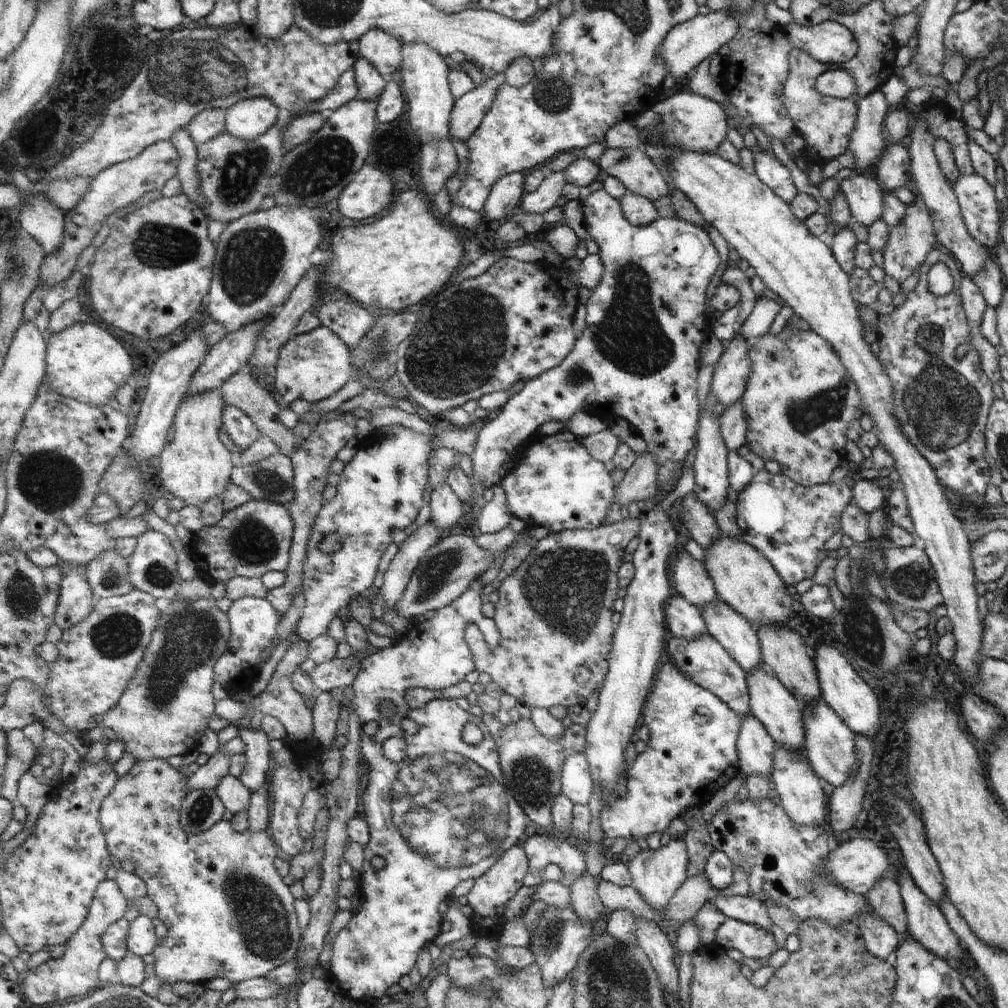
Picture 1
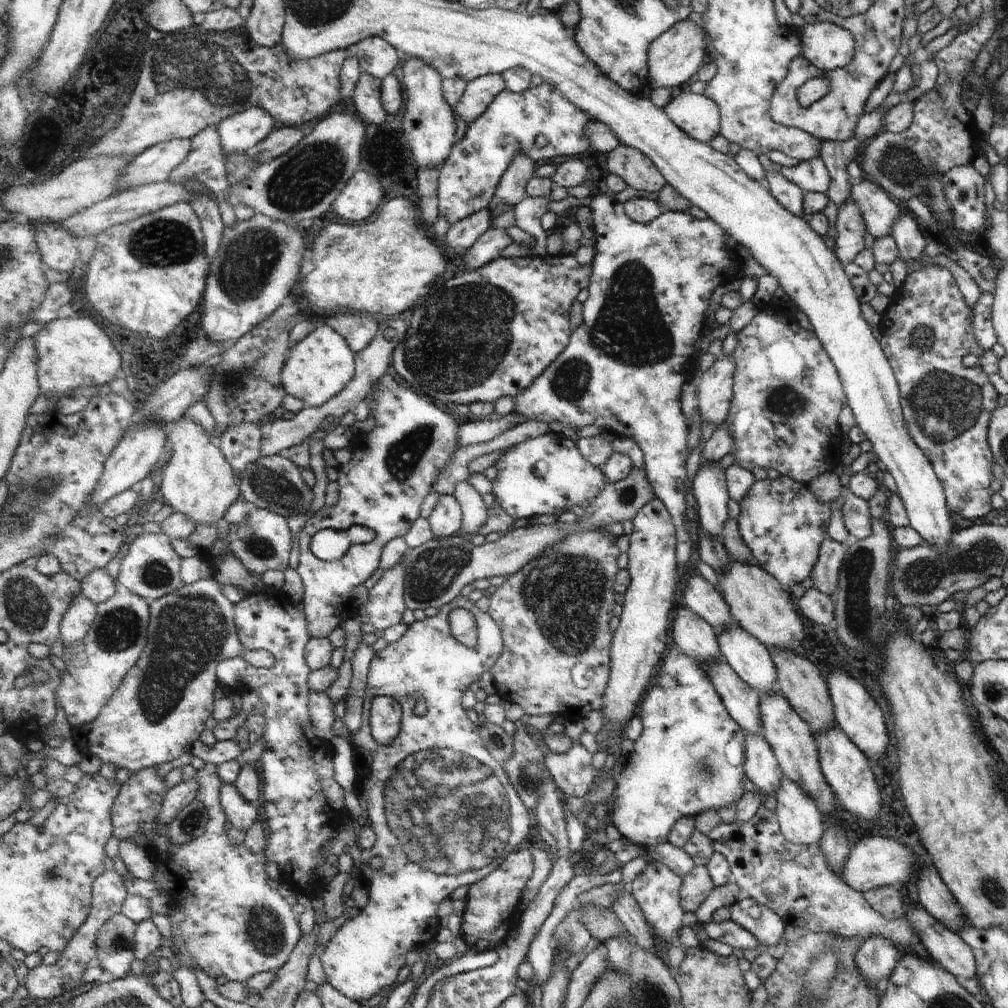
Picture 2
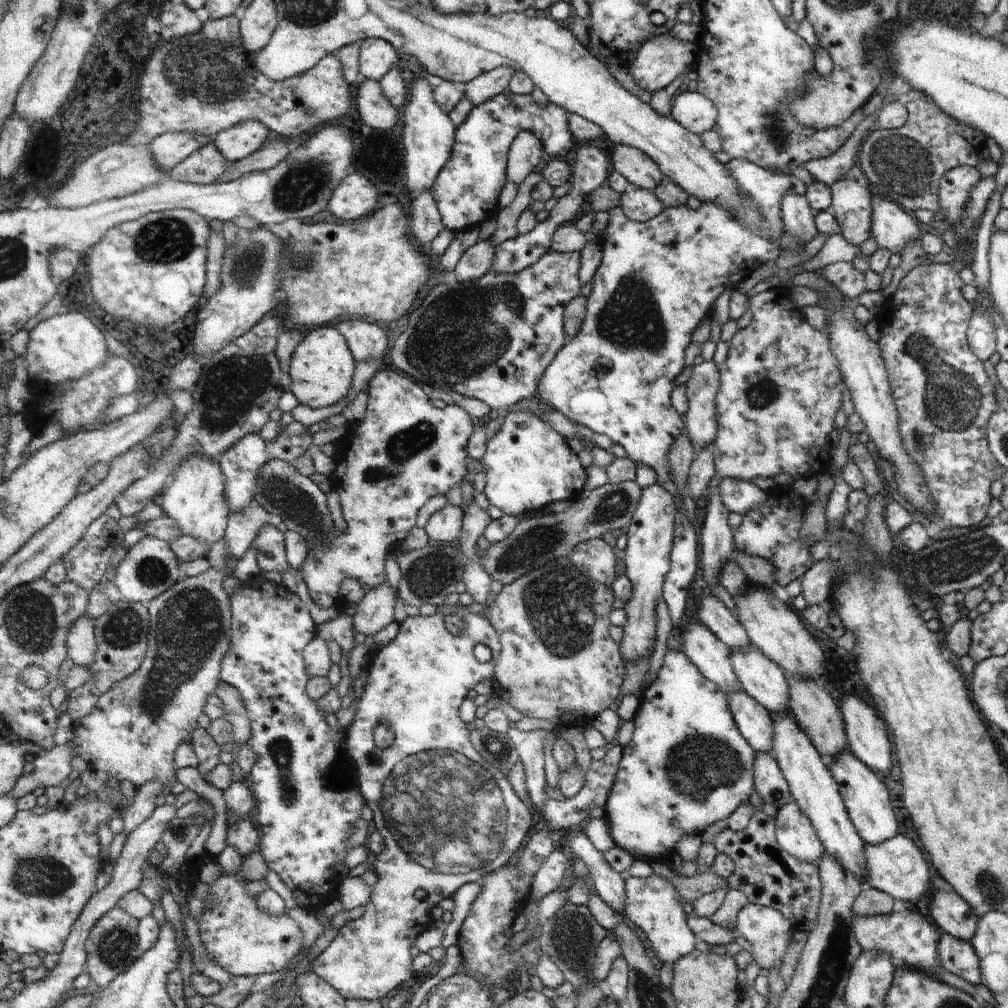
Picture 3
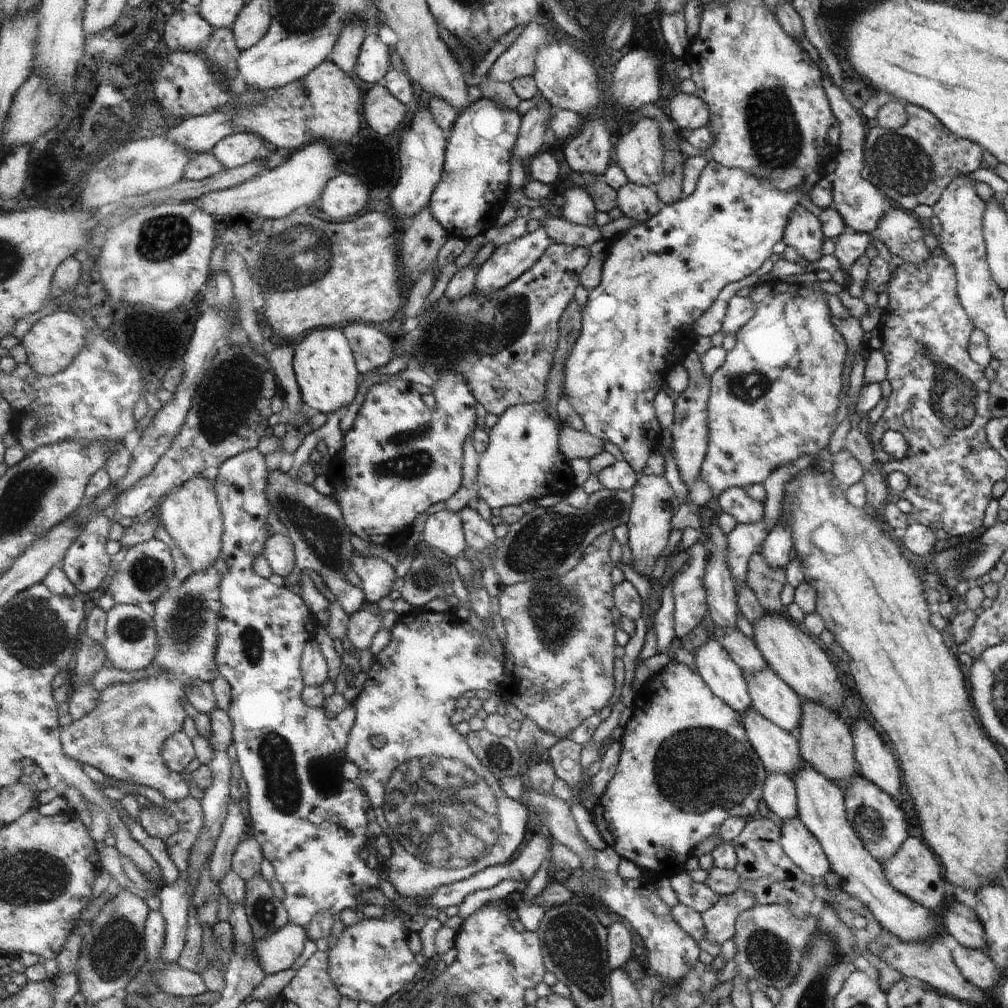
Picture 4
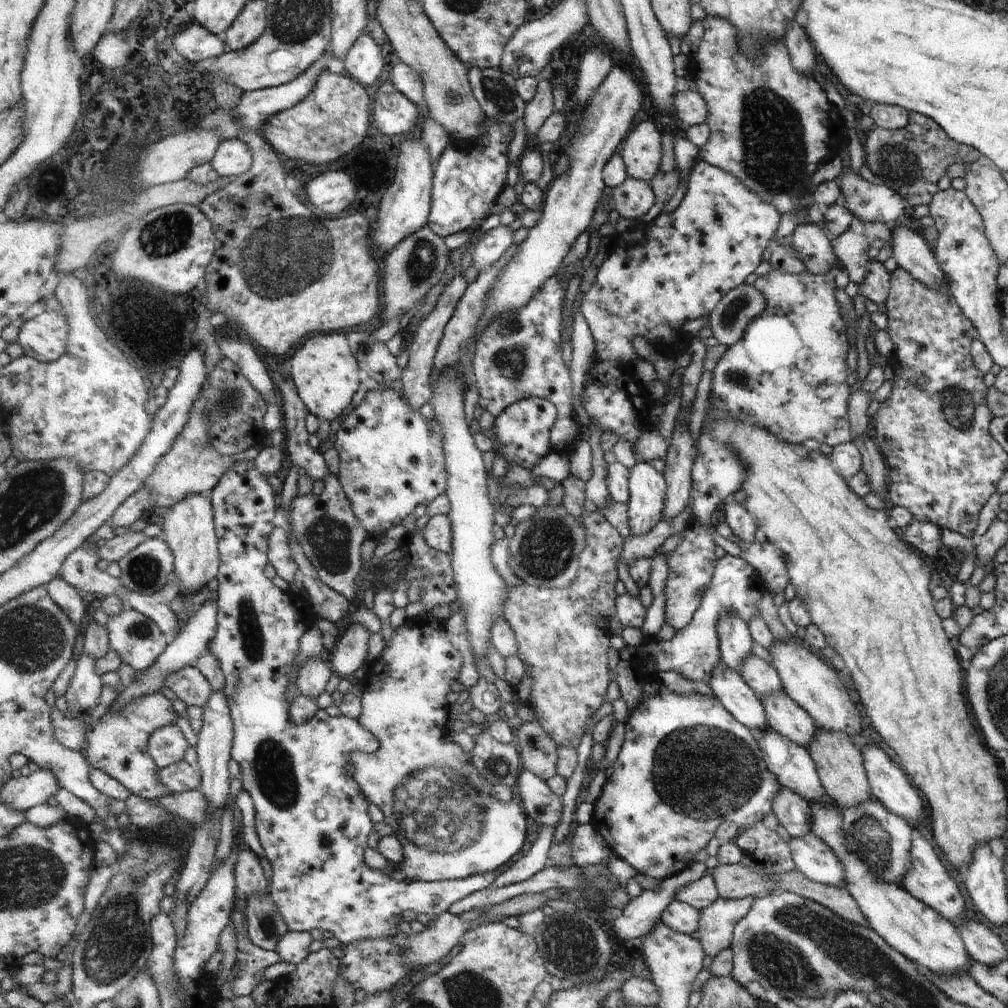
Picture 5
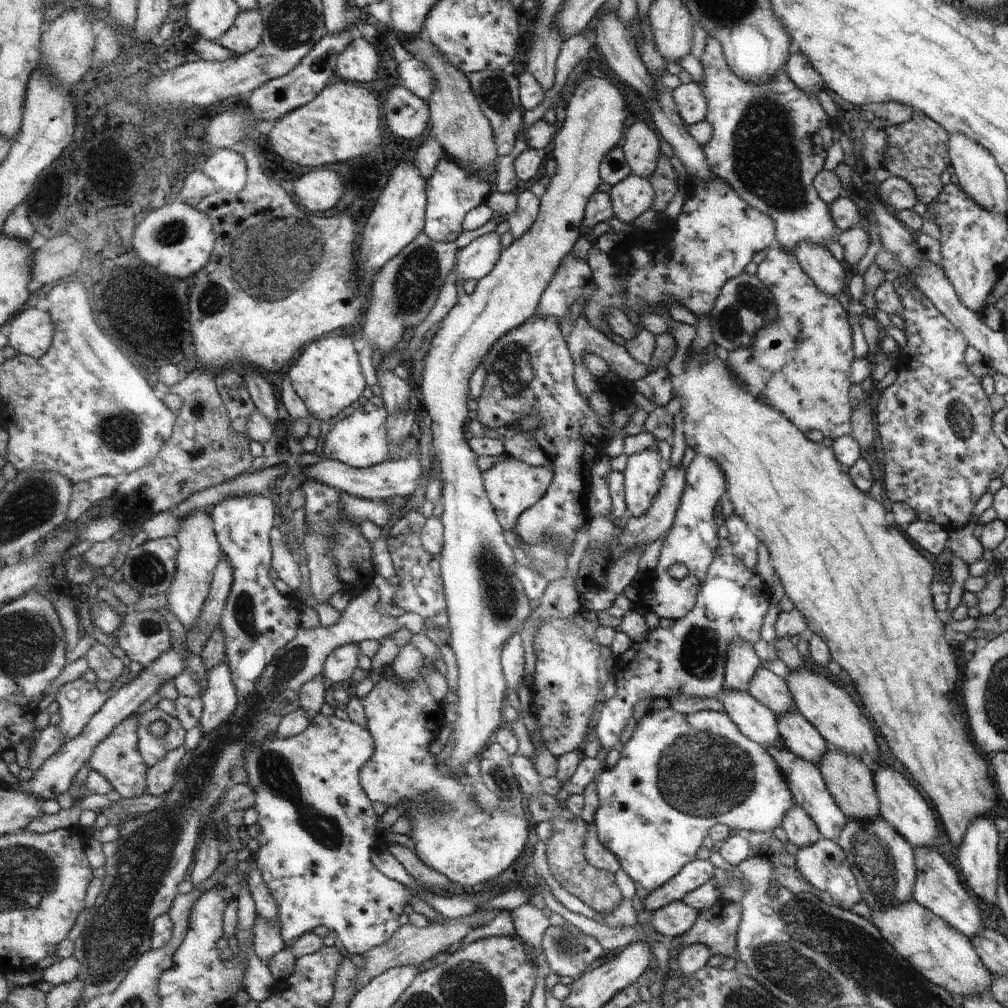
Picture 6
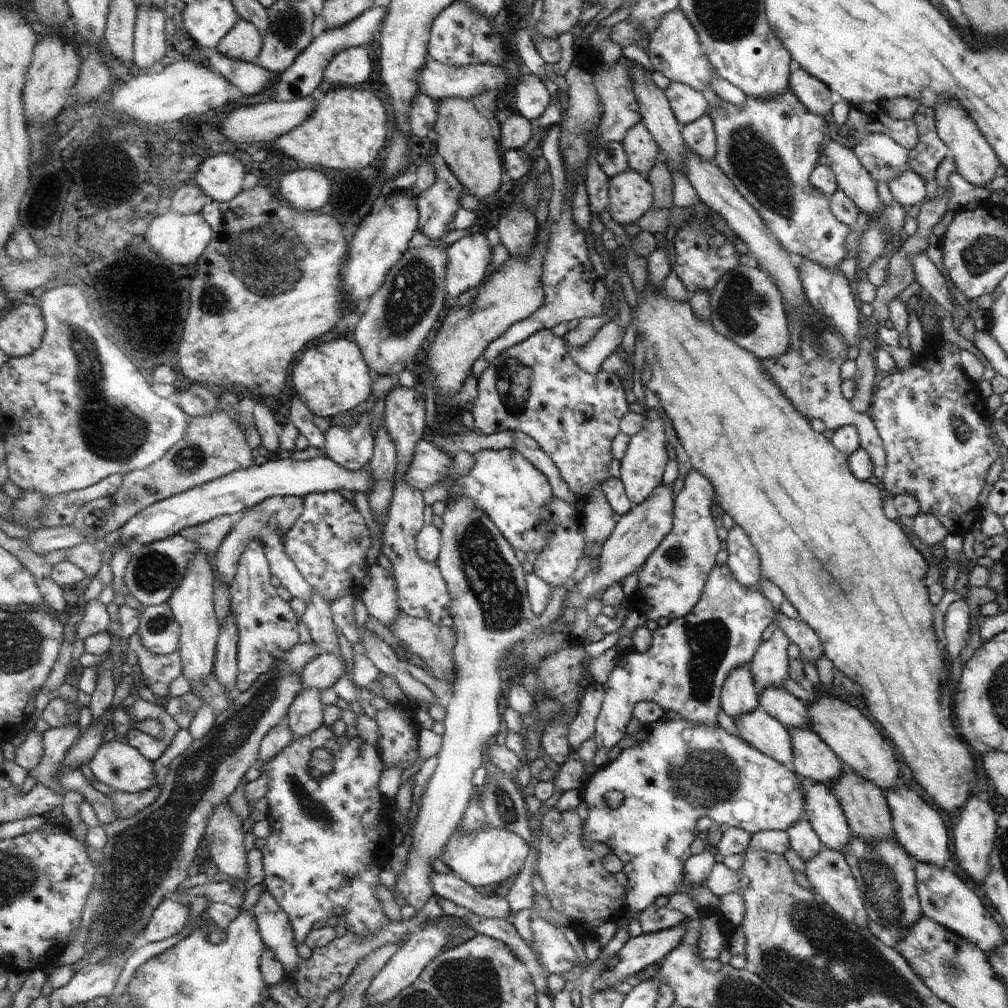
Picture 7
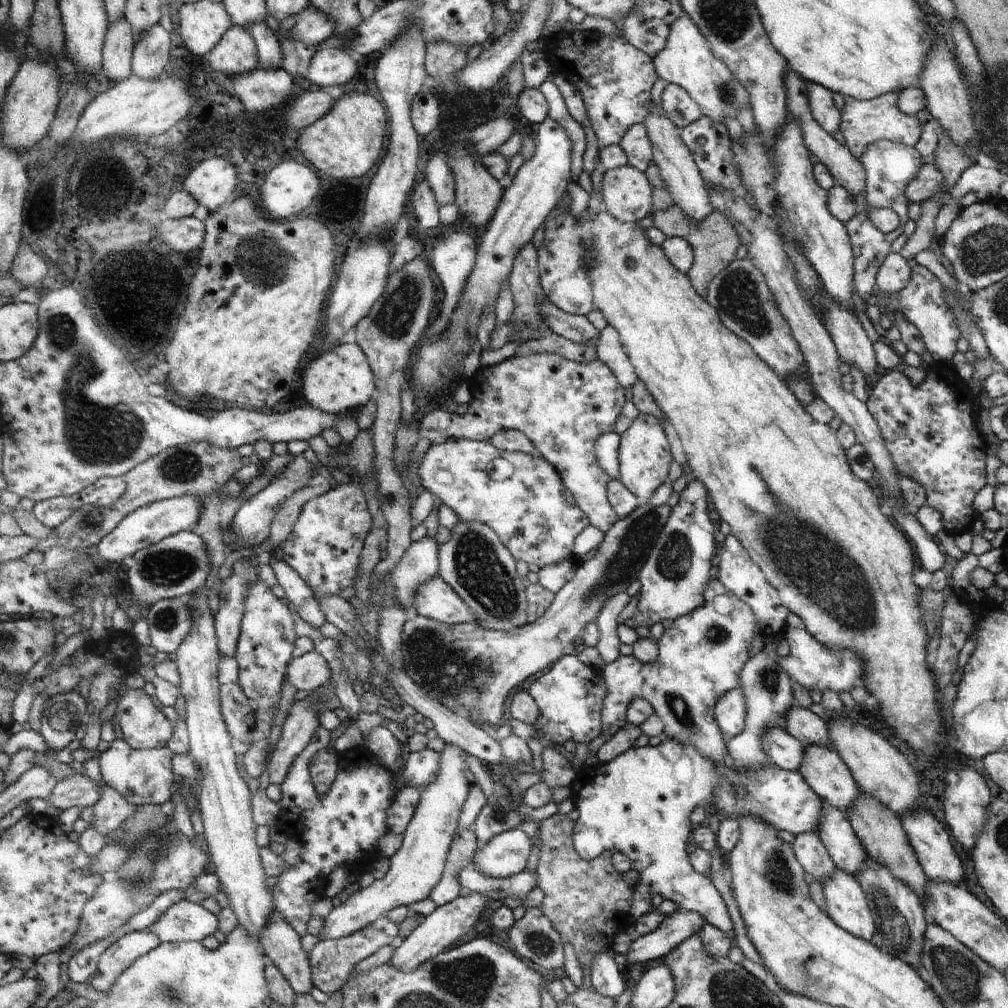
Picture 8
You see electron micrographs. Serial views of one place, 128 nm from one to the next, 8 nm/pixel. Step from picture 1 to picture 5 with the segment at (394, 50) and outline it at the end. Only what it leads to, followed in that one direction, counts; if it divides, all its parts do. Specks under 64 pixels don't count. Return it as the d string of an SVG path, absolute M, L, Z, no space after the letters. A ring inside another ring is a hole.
M363 35L351 47L343 64L348 74L357 82L371 86L383 76L387 60L387 49L377 44L370 35Z

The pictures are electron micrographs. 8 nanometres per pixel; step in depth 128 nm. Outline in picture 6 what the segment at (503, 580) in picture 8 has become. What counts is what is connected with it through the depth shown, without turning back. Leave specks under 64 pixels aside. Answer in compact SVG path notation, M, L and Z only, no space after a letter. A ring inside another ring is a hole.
M587 76L587 78L581 84L577 85L576 89L574 90L574 93L570 98L570 101L567 103L567 107L565 108L565 110L565 120L561 124L561 128L557 136L554 138L554 150L550 154L550 156L555 158L557 162L557 171L551 177L550 183L547 186L546 191L540 197L540 213L537 217L537 220L534 222L534 225L531 226L531 228L526 232L525 235L515 240L503 251L502 257L499 259L498 265L495 266L495 268L491 271L491 274L488 274L485 278L482 278L479 282L477 282L477 285L471 294L467 294L465 290L461 290L461 292L459 292L459 297L457 297L457 303L451 308L447 316L441 321L440 329L435 335L435 338L432 340L432 346L428 350L426 356L426 369L423 375L422 384L419 388L422 406L425 408L427 414L432 420L431 431L433 439L431 443L433 444L434 450L436 452L435 459L440 464L440 473L443 482L441 495L444 500L444 511L441 516L441 519L442 523L444 524L444 547L442 553L439 556L439 559L442 570L442 577L445 583L444 589L448 602L448 611L450 614L450 646L453 652L455 652L455 656L457 658L457 668L459 674L457 682L457 694L459 700L457 702L457 710L455 710L458 713L458 718L455 720L455 722L453 722L453 724L451 724L453 729L453 732L451 732L451 734L454 733L455 744L453 752L451 752L451 756L449 757L449 759L446 760L446 762L448 764L448 767L450 768L450 771L452 772L452 775L459 775L460 779L462 779L463 775L469 778L465 774L465 770L467 770L467 762L469 762L469 760L471 760L473 756L476 756L476 758L479 759L479 756L483 752L483 749L485 749L487 745L494 741L494 735L495 732L497 732L498 728L506 725L503 716L503 707L505 707L505 704L503 704L503 700L505 700L505 692L507 692L508 682L506 681L502 665L503 645L505 644L505 642L507 642L507 640L509 640L509 638L511 638L511 636L523 630L523 624L527 622L527 619L531 616L533 610L533 602L527 596L522 580L518 577L517 574L516 568L518 564L514 560L514 550L511 550L509 544L505 542L505 536L503 536L504 528L502 527L502 523L499 522L498 513L495 510L493 503L490 501L490 495L486 491L485 481L483 478L484 472L481 472L479 464L477 464L477 460L479 460L479 455L471 448L470 445L470 433L467 430L467 424L470 421L469 416L467 416L467 412L469 412L469 410L467 410L467 402L469 402L470 398L470 382L473 373L477 370L477 368L479 368L479 365L483 364L484 358L487 356L487 353L490 352L492 346L501 337L504 337L505 334L507 334L507 332L509 332L512 328L515 328L516 326L519 326L520 324L529 321L532 317L535 317L538 314L541 299L540 296L549 288L550 284L552 283L552 280L558 274L558 270L561 266L561 263L563 262L563 259L569 253L572 252L573 248L575 248L575 244L577 244L577 240L579 240L579 236L582 236L580 228L582 227L582 224L586 219L586 208L589 204L589 199L597 191L606 188L605 182L602 179L600 173L600 168L604 156L607 156L607 154L609 154L609 152L611 152L611 150L613 150L617 145L622 144L624 138L623 130L625 130L625 122L627 122L629 114L632 114L631 106L629 105L629 98L627 97L626 92L625 90L623 90L623 88L617 88L617 86L615 86L615 84L613 84L613 82L611 82L611 80L607 78L597 78L590 76Z

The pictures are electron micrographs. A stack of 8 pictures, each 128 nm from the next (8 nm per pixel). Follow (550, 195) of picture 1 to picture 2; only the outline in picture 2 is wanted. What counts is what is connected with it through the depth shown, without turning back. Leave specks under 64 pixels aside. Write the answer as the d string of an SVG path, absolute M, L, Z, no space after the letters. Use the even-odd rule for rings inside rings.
M549 195L542 197L527 197L518 202L513 208L516 224L527 231L535 239L535 244L529 249L528 257L544 257L547 254L547 236L541 226L541 218L547 214L547 206L551 204Z

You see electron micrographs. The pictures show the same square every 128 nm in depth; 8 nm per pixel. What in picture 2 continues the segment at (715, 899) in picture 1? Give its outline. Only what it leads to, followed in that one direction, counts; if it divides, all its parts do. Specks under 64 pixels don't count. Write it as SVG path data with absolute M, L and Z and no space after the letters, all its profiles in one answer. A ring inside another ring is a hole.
M747 897L727 906L730 920L750 932L771 951L779 942L785 923L766 906Z

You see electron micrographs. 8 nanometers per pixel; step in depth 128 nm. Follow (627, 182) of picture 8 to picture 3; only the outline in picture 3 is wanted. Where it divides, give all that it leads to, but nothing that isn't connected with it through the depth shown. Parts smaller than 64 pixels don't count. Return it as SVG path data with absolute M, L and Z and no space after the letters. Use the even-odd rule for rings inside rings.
M638 187L631 192L622 193L621 208L627 218L637 222L650 222L666 210L655 191Z

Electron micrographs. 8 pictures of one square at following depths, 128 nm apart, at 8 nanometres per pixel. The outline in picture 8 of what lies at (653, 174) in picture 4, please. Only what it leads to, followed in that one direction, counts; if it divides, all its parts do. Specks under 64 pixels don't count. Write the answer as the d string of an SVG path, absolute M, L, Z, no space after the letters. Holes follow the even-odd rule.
M644 123L635 124L626 133L620 146L625 150L630 165L637 170L645 173L654 163L654 146Z

